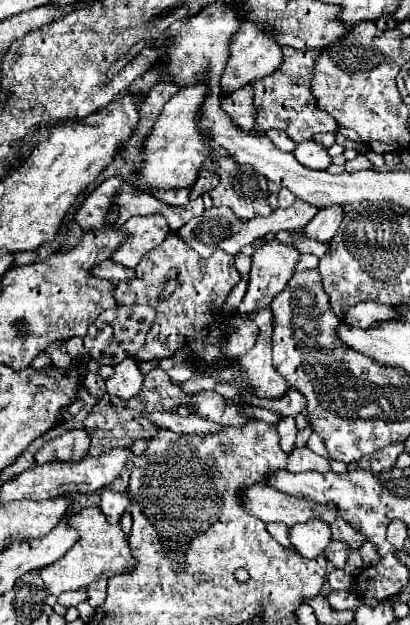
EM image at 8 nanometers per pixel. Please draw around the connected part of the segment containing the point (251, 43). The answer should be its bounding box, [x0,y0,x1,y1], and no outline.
[220,24,282,96]

